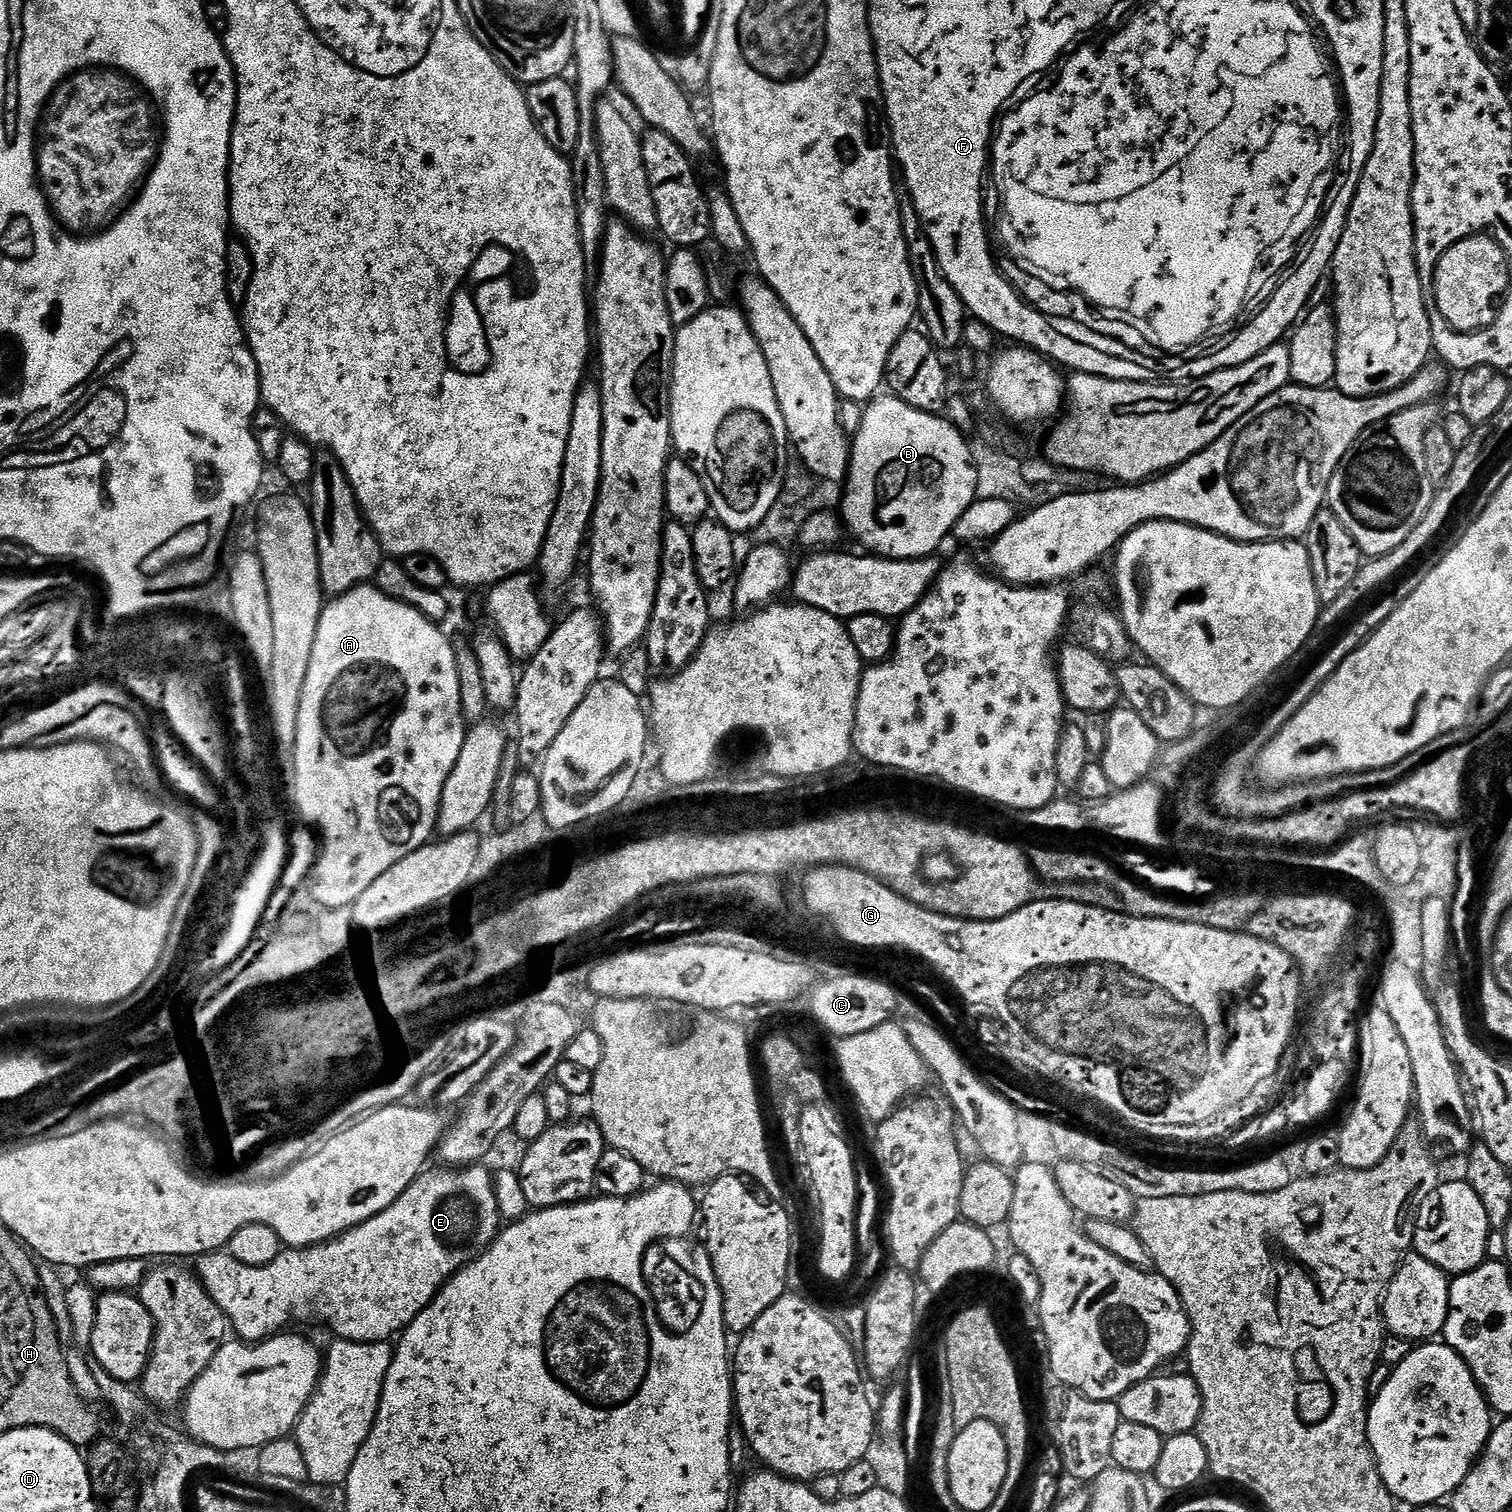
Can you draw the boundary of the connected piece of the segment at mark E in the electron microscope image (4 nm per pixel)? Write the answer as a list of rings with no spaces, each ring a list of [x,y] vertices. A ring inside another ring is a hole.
[[[440,1166],[437,1169],[437,1172],[431,1172],[431,1170],[421,1172],[416,1177],[415,1182],[390,1207],[382,1210],[374,1218],[354,1226],[349,1232],[342,1233],[341,1236],[324,1241],[323,1244],[314,1244],[311,1248],[288,1248],[287,1250],[282,1250],[278,1254],[278,1258],[274,1258],[274,1262],[270,1262],[261,1268],[251,1268],[245,1264],[240,1264],[224,1250],[210,1252],[208,1255],[199,1257],[195,1261],[194,1271],[199,1276],[200,1281],[203,1282],[205,1290],[208,1291],[208,1297],[226,1314],[231,1331],[245,1342],[259,1342],[268,1339],[269,1336],[283,1333],[287,1329],[284,1328],[287,1324],[292,1324],[295,1320],[304,1320],[307,1316],[317,1316],[322,1323],[329,1324],[336,1331],[335,1335],[342,1340],[370,1342],[371,1344],[383,1344],[391,1341],[393,1338],[399,1337],[408,1324],[414,1322],[414,1318],[418,1318],[418,1314],[422,1314],[422,1310],[426,1310],[426,1306],[430,1306],[430,1302],[436,1297],[440,1287],[455,1272],[461,1272],[470,1261],[482,1256],[487,1248],[496,1241],[497,1236],[502,1231],[498,1198],[494,1198],[494,1182],[492,1181],[493,1173],[491,1171],[487,1172],[484,1166],[469,1166],[466,1168]]]

